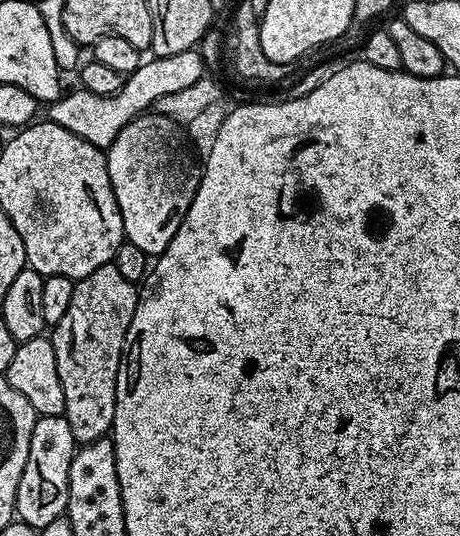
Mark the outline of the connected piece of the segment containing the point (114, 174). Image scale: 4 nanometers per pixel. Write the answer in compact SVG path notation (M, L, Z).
M160 112L139 114L115 136L105 156L111 188L123 220L124 241L143 248L150 256L164 254L175 232L181 230L191 200L197 198L199 170L185 155L181 130L178 123Z

